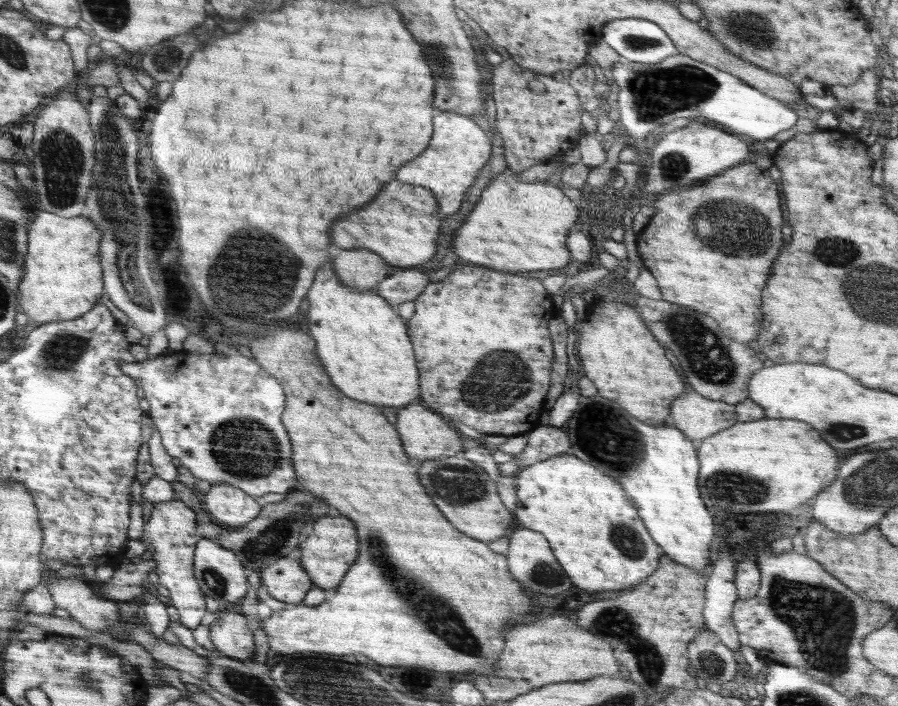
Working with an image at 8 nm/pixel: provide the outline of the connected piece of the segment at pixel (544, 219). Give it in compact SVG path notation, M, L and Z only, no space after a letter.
M507 169L482 192L478 206L454 238L454 252L460 258L464 256L466 262L514 274L528 272L516 268L564 268L572 261L566 238L578 218L577 205L562 193L560 186L548 181L518 181Z

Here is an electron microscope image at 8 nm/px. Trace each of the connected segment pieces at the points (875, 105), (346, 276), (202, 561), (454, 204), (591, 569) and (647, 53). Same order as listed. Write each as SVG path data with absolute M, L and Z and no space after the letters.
M869 68L854 84L832 86L830 91L837 98L839 110L856 108L856 110L872 112L881 107L879 88L879 76L876 76L873 68Z
M346 250L334 260L335 275L358 292L372 291L388 276L388 262L370 250Z
M203 538L195 548L194 571L206 596L221 604L239 604L248 590L243 563L213 539Z
M442 112L440 116L436 116L436 138L432 140L432 148L428 148L428 152L424 152L420 160L412 160L412 164L400 168L398 180L432 188L432 192L440 196L440 204L444 204L444 216L450 216L460 208L464 194L488 162L491 143L489 134L476 122L472 122L470 117Z
M567 454L516 473L515 524L540 532L552 546L574 589L613 592L637 586L657 568L663 550L654 542L624 490L592 464Z
M636 17L607 22L601 40L630 63L656 64L679 53L658 24Z

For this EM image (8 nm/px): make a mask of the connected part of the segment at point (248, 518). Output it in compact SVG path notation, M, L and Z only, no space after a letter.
M213 484L206 493L205 508L208 513L213 516L218 523L224 523L228 526L243 527L246 523L250 523L260 516L263 507L259 506L256 498L245 493L242 489L236 488L229 484Z

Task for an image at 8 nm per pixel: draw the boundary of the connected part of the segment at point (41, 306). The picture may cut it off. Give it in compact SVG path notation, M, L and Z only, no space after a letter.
M39 210L32 221L28 240L28 276L20 280L18 294L24 314L40 325L72 320L92 311L102 296L102 268L100 268L100 230L86 218L61 217Z

